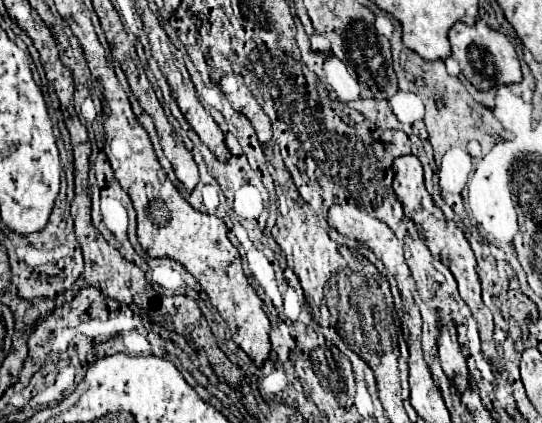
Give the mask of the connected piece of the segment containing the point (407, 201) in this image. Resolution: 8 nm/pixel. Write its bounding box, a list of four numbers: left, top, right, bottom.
[392,155,496,349]

